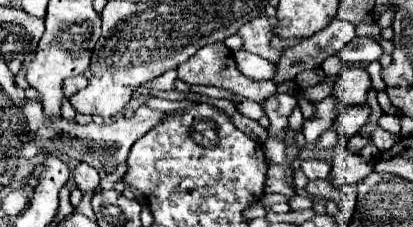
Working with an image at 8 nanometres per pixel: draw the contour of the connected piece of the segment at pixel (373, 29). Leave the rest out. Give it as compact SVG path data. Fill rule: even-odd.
M358 24L356 27L356 35L358 37L374 37L381 38L381 29L377 24Z

